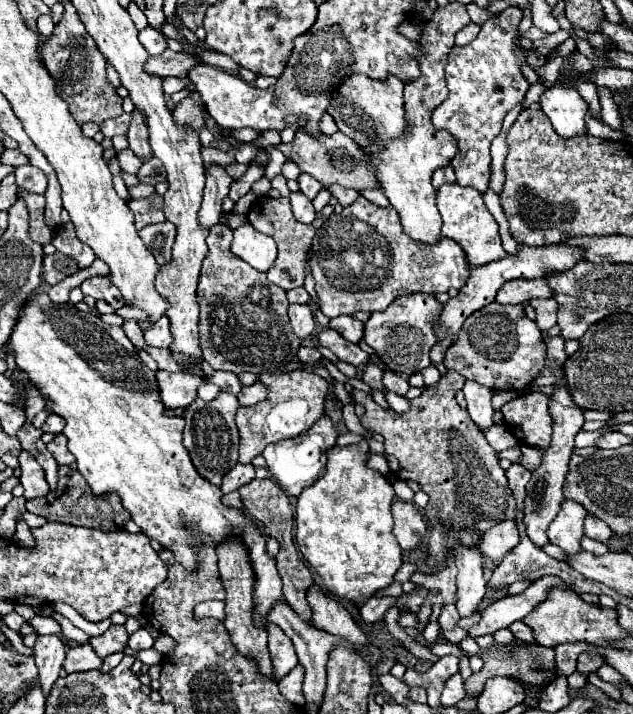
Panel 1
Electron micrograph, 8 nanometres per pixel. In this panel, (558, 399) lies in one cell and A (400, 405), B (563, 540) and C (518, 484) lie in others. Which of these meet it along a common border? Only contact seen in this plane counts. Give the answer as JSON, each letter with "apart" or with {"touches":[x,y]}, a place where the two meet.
{"A":"apart","B":{"touches":[553,520]},"C":{"touches":[524,498]}}

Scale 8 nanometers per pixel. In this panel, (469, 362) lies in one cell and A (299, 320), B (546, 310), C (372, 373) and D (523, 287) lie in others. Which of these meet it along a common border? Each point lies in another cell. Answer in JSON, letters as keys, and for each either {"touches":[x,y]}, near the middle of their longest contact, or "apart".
{"A":"apart","B":{"touches":[537,327]},"C":"apart","D":{"touches":[507,303]}}

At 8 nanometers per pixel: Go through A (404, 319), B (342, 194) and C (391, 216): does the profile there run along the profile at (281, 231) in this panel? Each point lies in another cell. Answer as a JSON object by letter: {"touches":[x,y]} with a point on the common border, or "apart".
{"A":"apart","B":"apart","C":{"touches":[312,239]}}

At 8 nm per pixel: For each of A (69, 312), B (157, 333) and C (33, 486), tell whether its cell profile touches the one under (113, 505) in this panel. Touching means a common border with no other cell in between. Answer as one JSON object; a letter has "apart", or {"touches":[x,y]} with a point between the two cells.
{"A":{"touches":[102,494]},"B":"apart","C":{"touches":[40,496]}}

